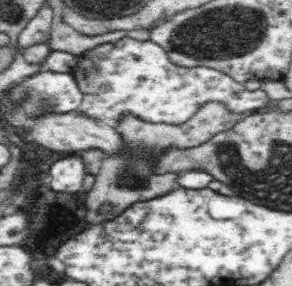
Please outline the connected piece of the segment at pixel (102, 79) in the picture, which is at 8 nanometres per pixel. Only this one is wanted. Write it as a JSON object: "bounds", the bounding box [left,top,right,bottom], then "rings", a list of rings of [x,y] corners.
{"bounds":[73,36,269,124],"rings":[[[123,36],[115,43],[104,43],[81,54],[79,62],[74,67],[73,74],[79,89],[83,94],[79,115],[89,116],[114,124],[123,119],[123,115],[133,115],[135,118],[147,120],[149,123],[182,124],[207,102],[219,102],[231,112],[242,114],[255,113],[267,106],[269,97],[263,89],[249,91],[244,84],[235,81],[231,76],[224,74],[221,69],[210,67],[179,67],[171,62],[163,47],[151,40],[137,41],[129,36]]]}

